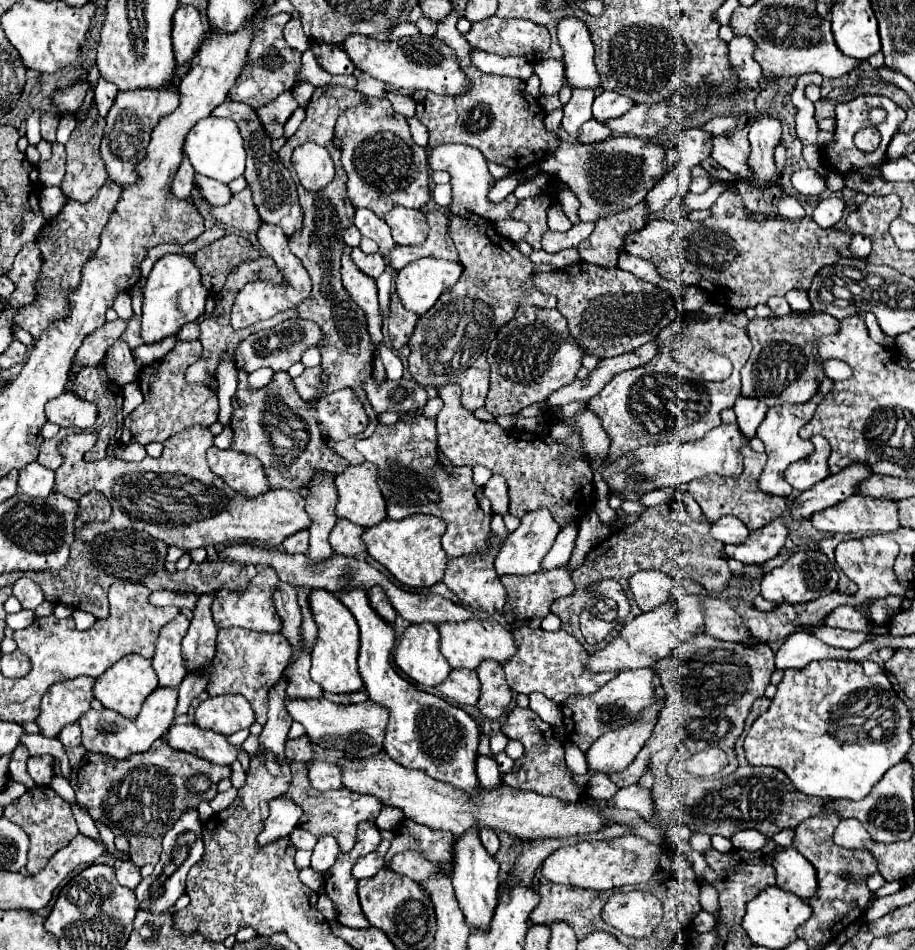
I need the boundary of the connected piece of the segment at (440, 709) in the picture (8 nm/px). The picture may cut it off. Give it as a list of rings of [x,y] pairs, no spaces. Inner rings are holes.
[[[361,588],[341,592],[339,600],[351,610],[359,624],[361,648],[359,648],[359,676],[363,680],[369,698],[389,710],[389,722],[385,728],[383,750],[401,766],[411,770],[423,770],[427,776],[453,784],[455,788],[475,796],[479,780],[475,774],[475,760],[479,748],[481,730],[475,720],[461,708],[445,702],[443,698],[423,692],[409,684],[391,666],[391,650],[395,648],[393,626],[381,620],[369,606],[367,592]]]

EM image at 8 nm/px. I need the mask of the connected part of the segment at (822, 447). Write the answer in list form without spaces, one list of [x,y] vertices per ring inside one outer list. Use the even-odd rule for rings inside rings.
[[[815,434],[811,436],[811,442],[815,446],[813,454],[809,454],[807,458],[791,464],[787,468],[787,472],[783,474],[785,480],[795,488],[795,490],[807,490],[811,488],[813,484],[817,484],[819,480],[825,480],[829,476],[829,470],[827,470],[827,458],[829,458],[829,444],[823,436]]]

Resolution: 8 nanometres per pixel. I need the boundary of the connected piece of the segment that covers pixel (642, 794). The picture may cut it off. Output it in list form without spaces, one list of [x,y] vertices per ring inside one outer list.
[[[637,784],[617,790],[617,794],[611,798],[611,804],[617,808],[635,810],[645,820],[657,822],[655,810],[653,810],[653,800],[651,800],[651,790],[641,790]]]

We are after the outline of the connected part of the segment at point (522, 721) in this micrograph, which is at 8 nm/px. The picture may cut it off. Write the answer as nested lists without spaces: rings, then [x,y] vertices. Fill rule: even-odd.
[[[513,708],[507,712],[507,718],[501,724],[501,732],[511,740],[519,740],[525,748],[525,754],[515,760],[513,770],[503,776],[503,782],[515,790],[531,790],[539,792],[541,796],[555,796],[571,804],[585,794],[589,776],[575,776],[573,772],[569,772],[561,742],[555,738],[543,738],[541,726],[543,722],[529,708]]]

